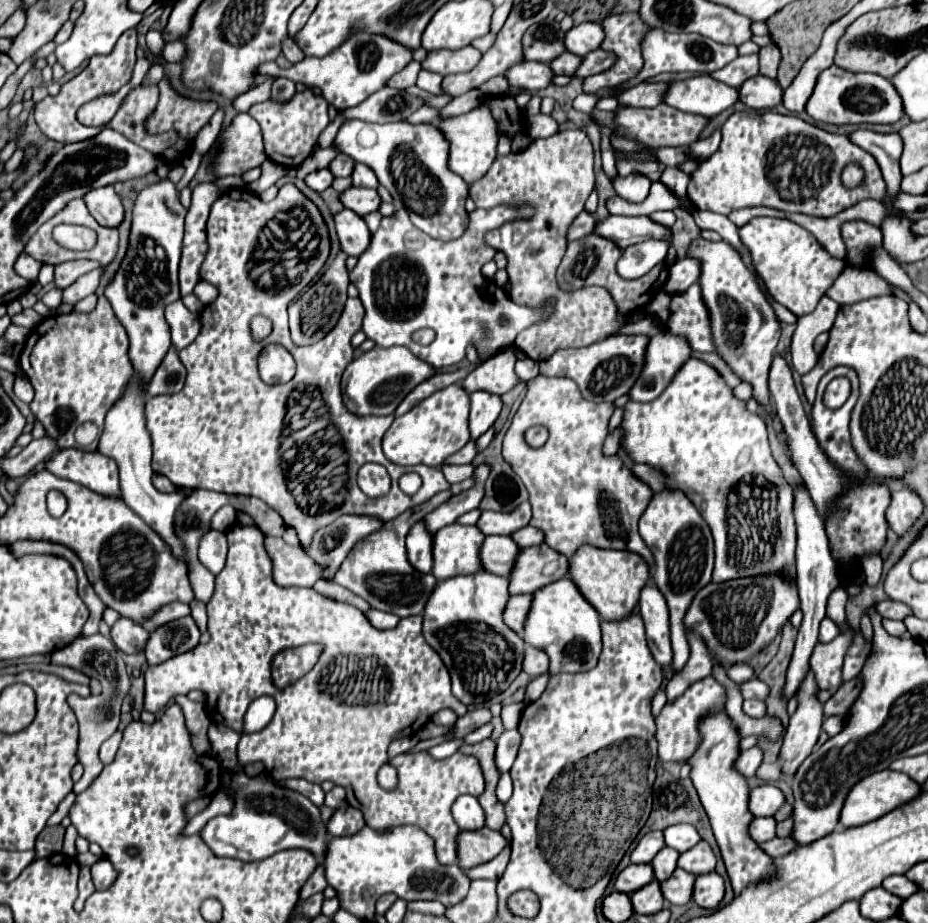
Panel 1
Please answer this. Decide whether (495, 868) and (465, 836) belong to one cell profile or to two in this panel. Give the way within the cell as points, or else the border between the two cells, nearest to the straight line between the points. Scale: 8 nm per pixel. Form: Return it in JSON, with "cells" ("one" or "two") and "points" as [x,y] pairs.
{"cells":"two","points":[[466,872],[468,869],[489,863],[508,845]]}

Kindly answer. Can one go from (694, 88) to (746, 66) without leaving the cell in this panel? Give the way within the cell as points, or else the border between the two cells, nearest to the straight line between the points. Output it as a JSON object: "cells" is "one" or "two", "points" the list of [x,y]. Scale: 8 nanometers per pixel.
{"cells":"two","points":[[711,74],[711,76],[714,79],[717,79],[718,81],[725,83],[726,85],[730,85],[730,87],[739,88]]}

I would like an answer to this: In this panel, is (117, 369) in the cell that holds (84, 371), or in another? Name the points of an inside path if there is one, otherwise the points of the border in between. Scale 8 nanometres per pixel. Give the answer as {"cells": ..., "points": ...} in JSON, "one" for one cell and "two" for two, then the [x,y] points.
{"cells":"one","points":[[97,378]]}

